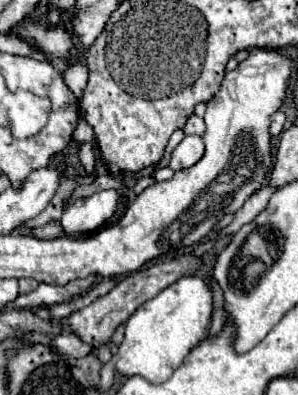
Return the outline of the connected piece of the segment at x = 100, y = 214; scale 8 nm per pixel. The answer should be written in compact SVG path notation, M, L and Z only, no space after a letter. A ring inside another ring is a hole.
M101 190L89 198L79 198L65 210L61 218L63 230L67 234L95 232L115 214L117 200L119 196L115 190Z

